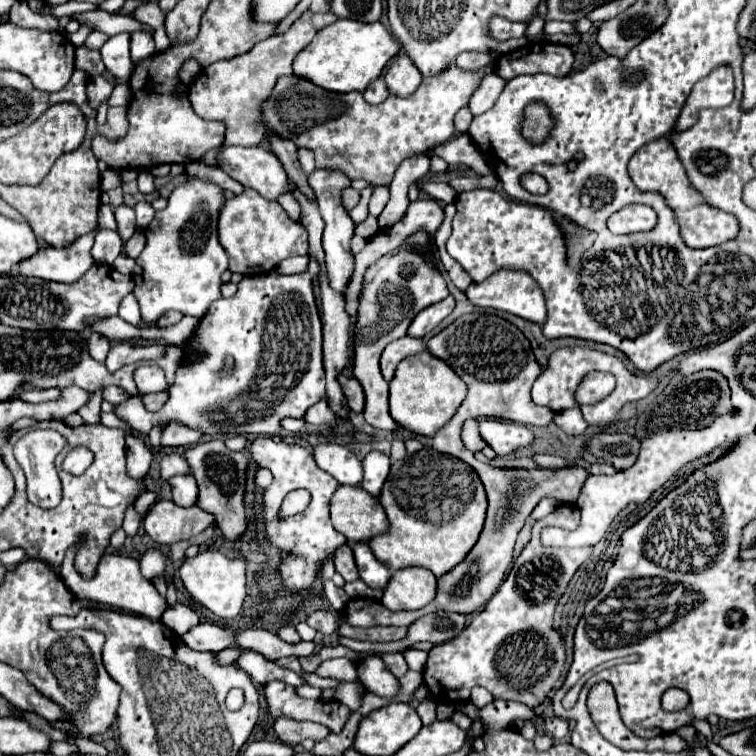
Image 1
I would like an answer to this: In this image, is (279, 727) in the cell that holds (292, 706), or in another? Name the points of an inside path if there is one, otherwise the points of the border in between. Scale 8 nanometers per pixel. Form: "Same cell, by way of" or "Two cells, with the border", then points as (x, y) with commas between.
Two cells, with the border (273, 722), (276, 721), (276, 719), (281, 718), (295, 719), (296, 721), (308, 721), (324, 725), (330, 728), (331, 732)

